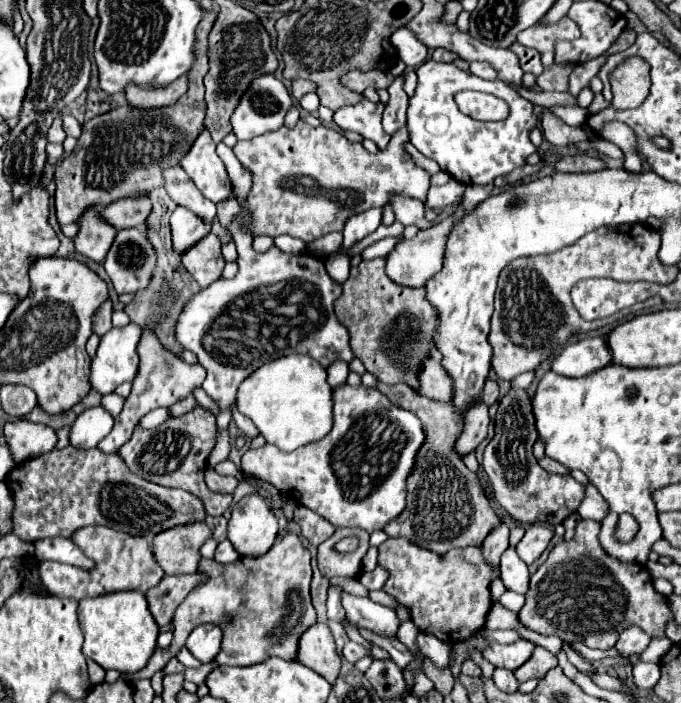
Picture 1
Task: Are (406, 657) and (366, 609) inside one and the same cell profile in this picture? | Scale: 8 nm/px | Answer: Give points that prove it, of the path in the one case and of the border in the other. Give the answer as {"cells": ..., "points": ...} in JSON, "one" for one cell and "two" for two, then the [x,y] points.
{"cells":"two","points":[[359,629],[369,630],[370,632],[373,632],[378,636],[383,636],[387,639],[398,639]]}

